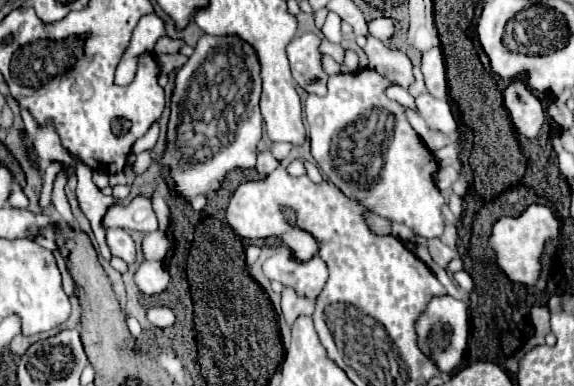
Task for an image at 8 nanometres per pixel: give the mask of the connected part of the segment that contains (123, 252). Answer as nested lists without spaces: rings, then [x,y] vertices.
[[[107,228],[107,246],[113,256],[125,260],[127,264],[135,262],[135,242],[123,228]]]

